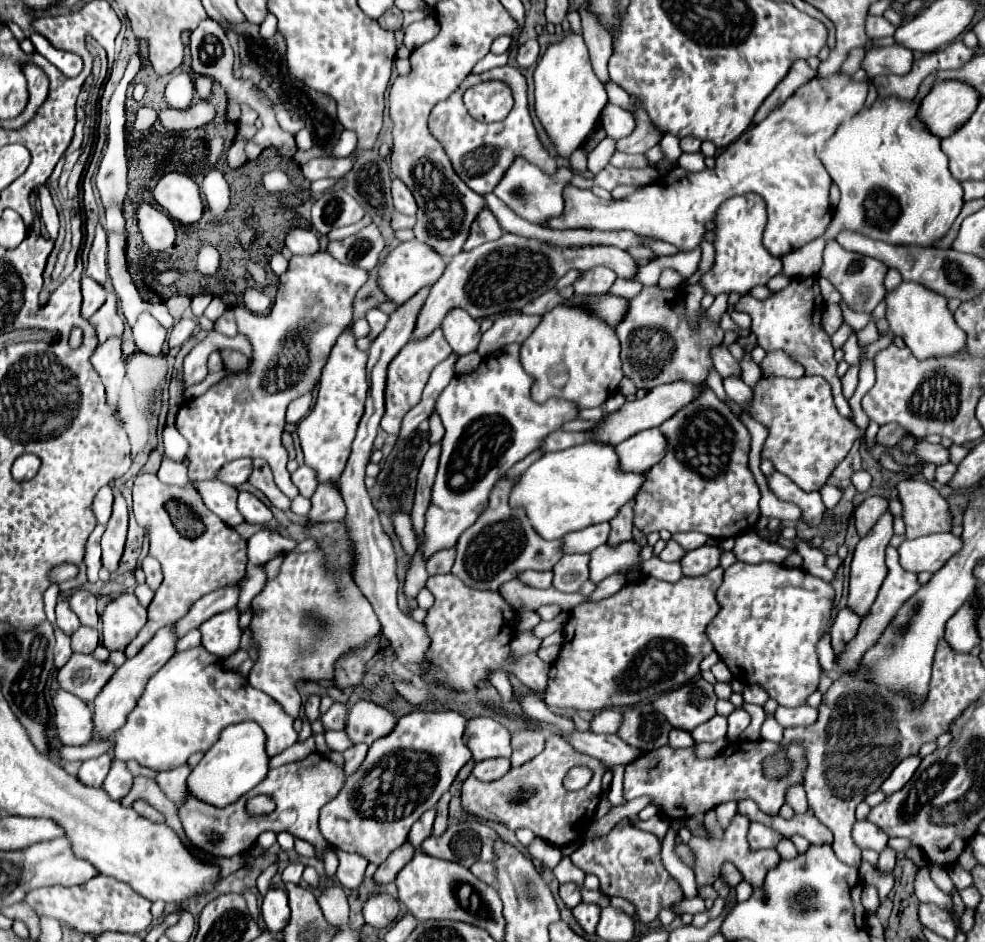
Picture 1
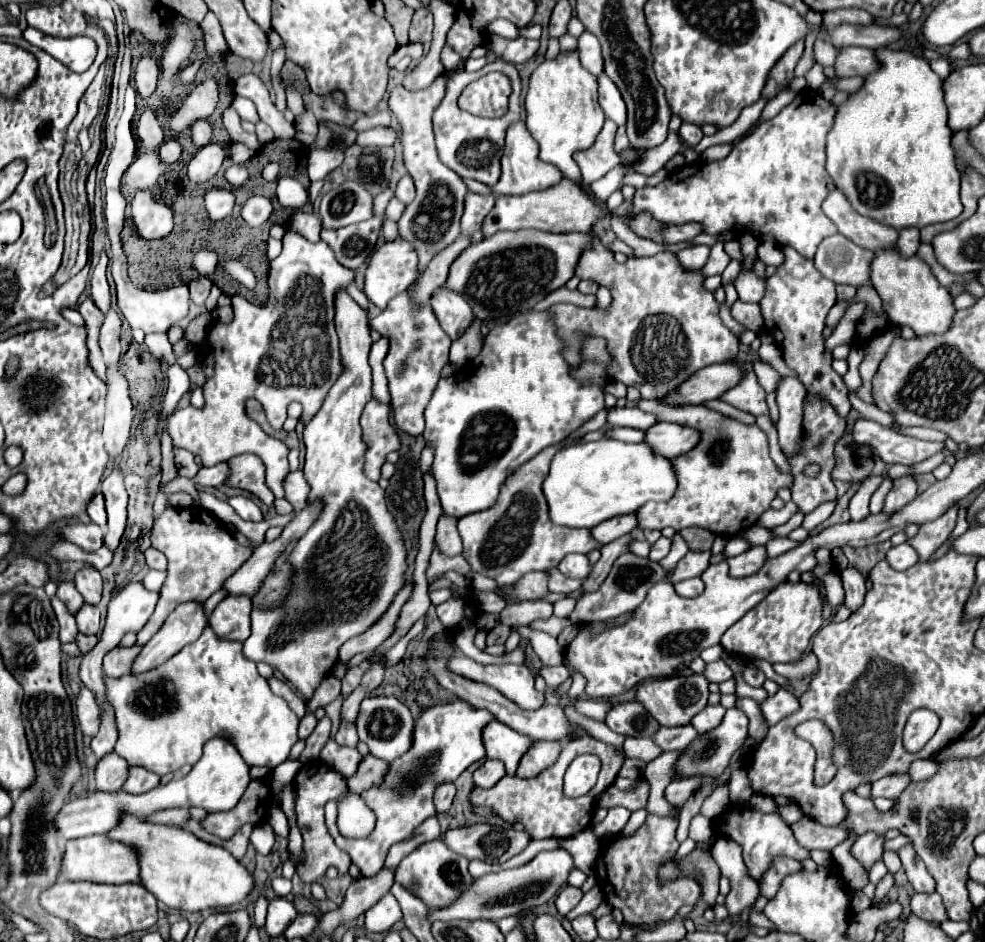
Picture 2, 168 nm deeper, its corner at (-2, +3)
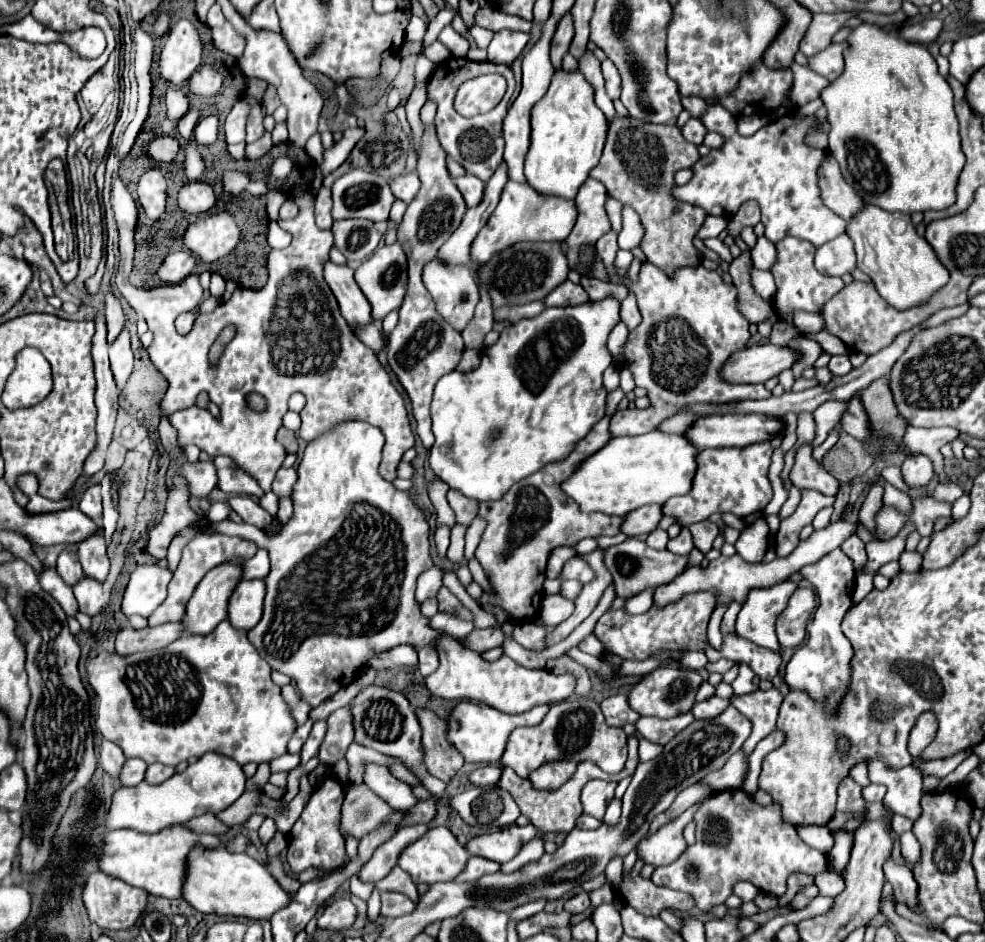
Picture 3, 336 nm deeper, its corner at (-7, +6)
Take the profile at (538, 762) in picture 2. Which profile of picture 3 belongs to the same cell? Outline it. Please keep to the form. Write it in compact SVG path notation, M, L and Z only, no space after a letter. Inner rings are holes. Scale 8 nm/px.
M556 761L556 763L546 763L540 769L536 769L530 775L530 781L534 783L536 789L558 789L560 785L564 785L564 781L568 781L568 777L572 777L572 773L576 771L576 763L574 761Z

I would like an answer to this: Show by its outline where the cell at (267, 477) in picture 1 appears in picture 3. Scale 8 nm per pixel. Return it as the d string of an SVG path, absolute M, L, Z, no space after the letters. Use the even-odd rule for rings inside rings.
M216 457L214 465L218 469L218 489L224 493L232 493L232 495L254 495L254 497L262 497L262 489L258 487L258 483L244 473L242 469L236 469L234 461L230 457Z

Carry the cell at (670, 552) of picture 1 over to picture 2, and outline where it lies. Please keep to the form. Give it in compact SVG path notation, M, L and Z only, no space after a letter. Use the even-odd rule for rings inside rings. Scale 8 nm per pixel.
M661 536L661 538L653 544L649 558L651 558L651 560L655 560L655 562L659 562L659 560L663 560L663 558L669 554L669 550L671 550L671 540Z

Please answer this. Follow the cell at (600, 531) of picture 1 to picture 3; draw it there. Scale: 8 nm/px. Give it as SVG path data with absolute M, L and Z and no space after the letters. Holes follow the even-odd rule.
M646 505L644 509L636 509L636 511L628 513L628 517L624 519L624 525L622 525L622 533L626 533L628 537L652 533L658 527L662 517L664 515L662 515L660 505Z

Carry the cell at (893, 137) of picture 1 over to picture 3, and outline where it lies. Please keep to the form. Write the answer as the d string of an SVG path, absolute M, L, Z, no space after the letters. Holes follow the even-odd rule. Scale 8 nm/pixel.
M860 23L856 29L852 29L852 33L846 39L848 49L844 53L846 59L846 67L842 71L842 75L832 81L830 85L826 85L820 93L820 99L824 103L824 107L828 109L828 141L830 141L830 153L836 157L836 161L840 163L842 175L844 179L858 191L858 195L866 201L866 203L874 203L890 213L914 213L914 211L928 211L928 209L946 209L956 201L956 181L958 175L964 167L964 153L960 149L960 135L958 135L958 119L954 113L954 99L952 99L952 89L946 83L946 79L938 73L938 65L934 61L934 57L928 53L928 49L920 43L912 43L912 41L904 41L902 37L896 37L896 27L894 29L882 29L880 25L874 23Z

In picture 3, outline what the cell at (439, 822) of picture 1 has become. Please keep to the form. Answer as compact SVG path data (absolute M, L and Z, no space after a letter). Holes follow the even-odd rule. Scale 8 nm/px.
M426 707L416 709L416 715L422 727L424 763L428 765L428 773L442 779L444 783L450 783L464 759L448 741L448 721L436 717L436 713Z

